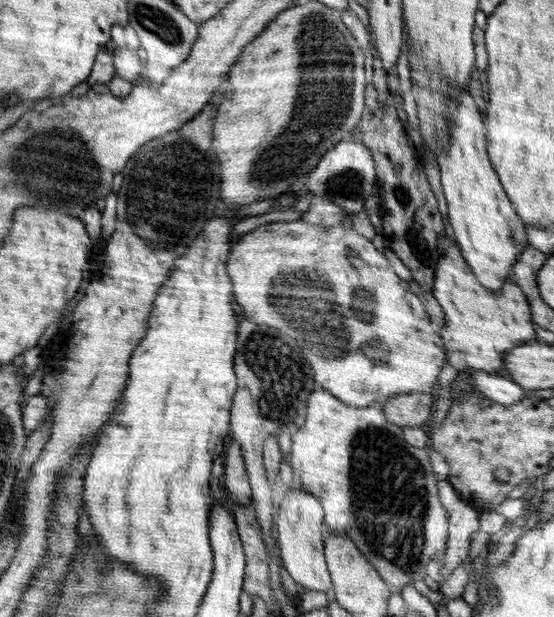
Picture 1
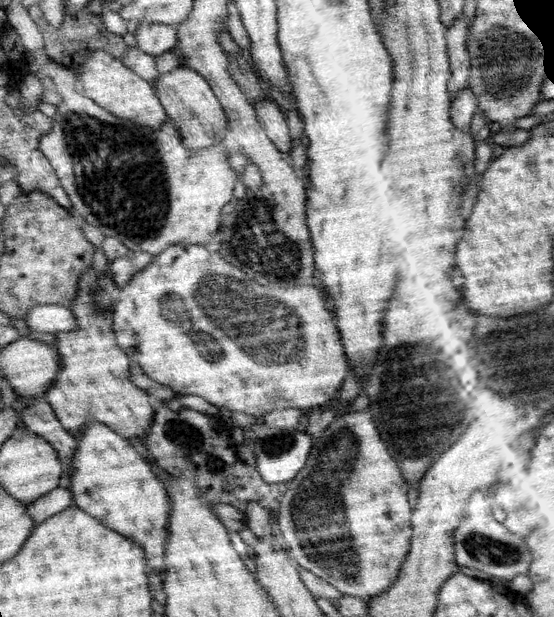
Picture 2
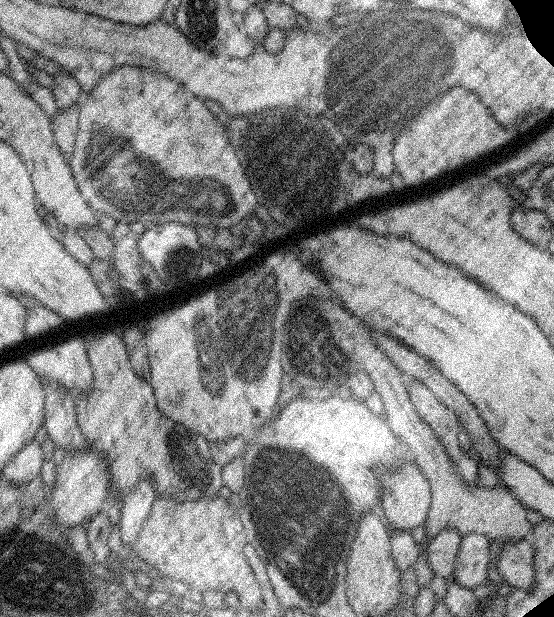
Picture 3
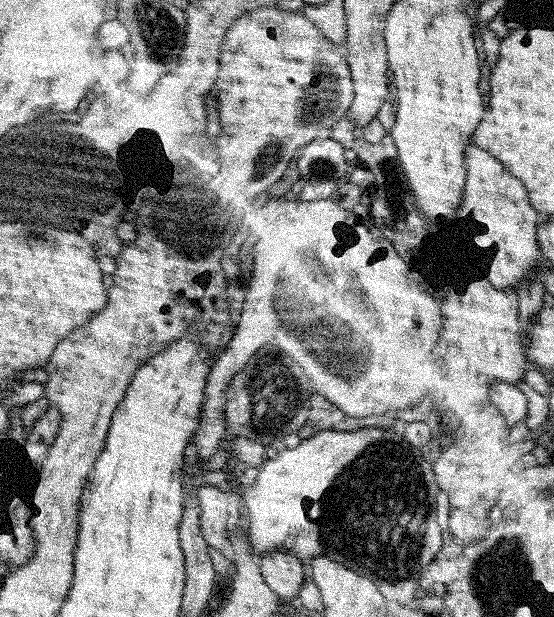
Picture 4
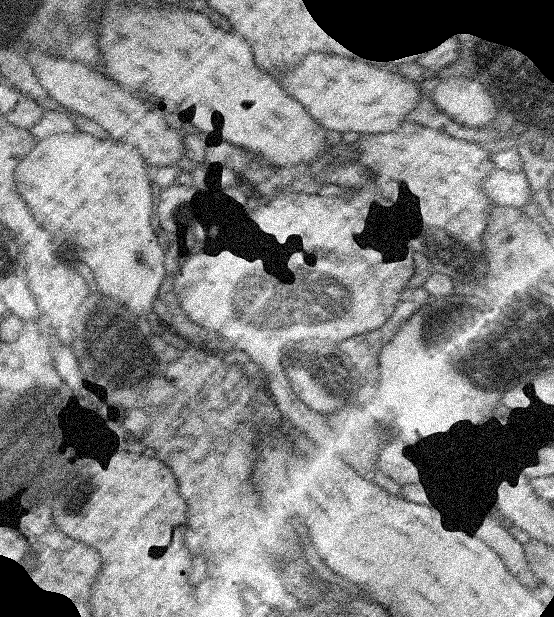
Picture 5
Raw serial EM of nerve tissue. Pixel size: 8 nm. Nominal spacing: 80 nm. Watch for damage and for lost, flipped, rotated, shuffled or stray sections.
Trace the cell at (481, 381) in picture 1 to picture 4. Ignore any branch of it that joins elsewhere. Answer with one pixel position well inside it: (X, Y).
(509, 398)

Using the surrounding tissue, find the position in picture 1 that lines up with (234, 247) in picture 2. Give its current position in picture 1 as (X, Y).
(300, 380)

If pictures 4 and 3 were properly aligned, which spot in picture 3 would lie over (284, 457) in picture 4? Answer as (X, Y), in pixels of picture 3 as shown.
(339, 401)

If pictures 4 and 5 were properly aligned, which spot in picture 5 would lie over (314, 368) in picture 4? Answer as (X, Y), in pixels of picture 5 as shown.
(325, 329)

